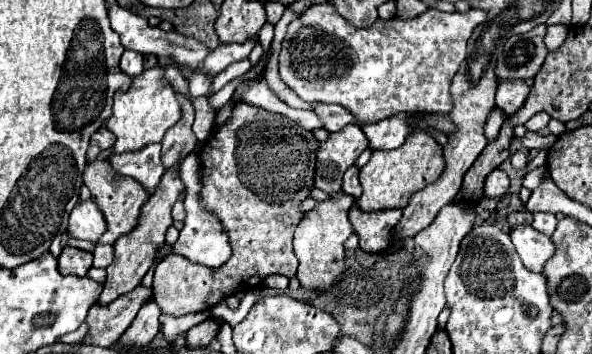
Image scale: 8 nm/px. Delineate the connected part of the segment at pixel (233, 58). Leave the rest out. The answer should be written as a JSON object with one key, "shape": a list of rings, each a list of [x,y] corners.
{"shape":[[[251,37],[249,41],[243,41],[243,43],[221,43],[217,49],[213,49],[209,53],[209,57],[205,57],[203,73],[209,75],[209,79],[213,79],[231,63],[247,59],[249,53],[253,51],[253,47],[257,45],[257,41],[259,41],[259,37]]]}

